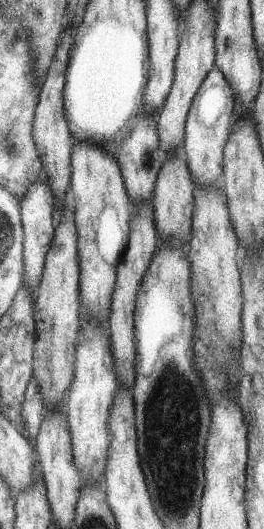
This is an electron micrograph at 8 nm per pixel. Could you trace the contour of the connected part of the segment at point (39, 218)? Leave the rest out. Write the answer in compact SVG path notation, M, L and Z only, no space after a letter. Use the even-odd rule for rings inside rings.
M41 176L39 179L35 179L25 195L21 197L20 204L20 220L23 232L23 251L22 251L22 262L23 262L23 289L27 289L30 294L35 293L35 289L38 287L39 278L42 272L44 264L44 257L47 249L49 249L49 243L53 237L54 226L56 224L56 214L53 209L53 193L51 189L47 187L44 177Z

